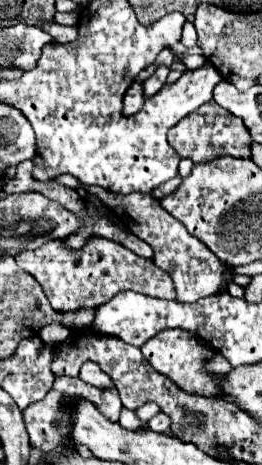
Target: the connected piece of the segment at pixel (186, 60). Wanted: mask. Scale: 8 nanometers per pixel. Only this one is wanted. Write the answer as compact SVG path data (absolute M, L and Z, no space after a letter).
M197 54L185 55L181 60L183 60L183 64L187 70L197 70L199 66L205 66L205 64L207 64L207 58Z

